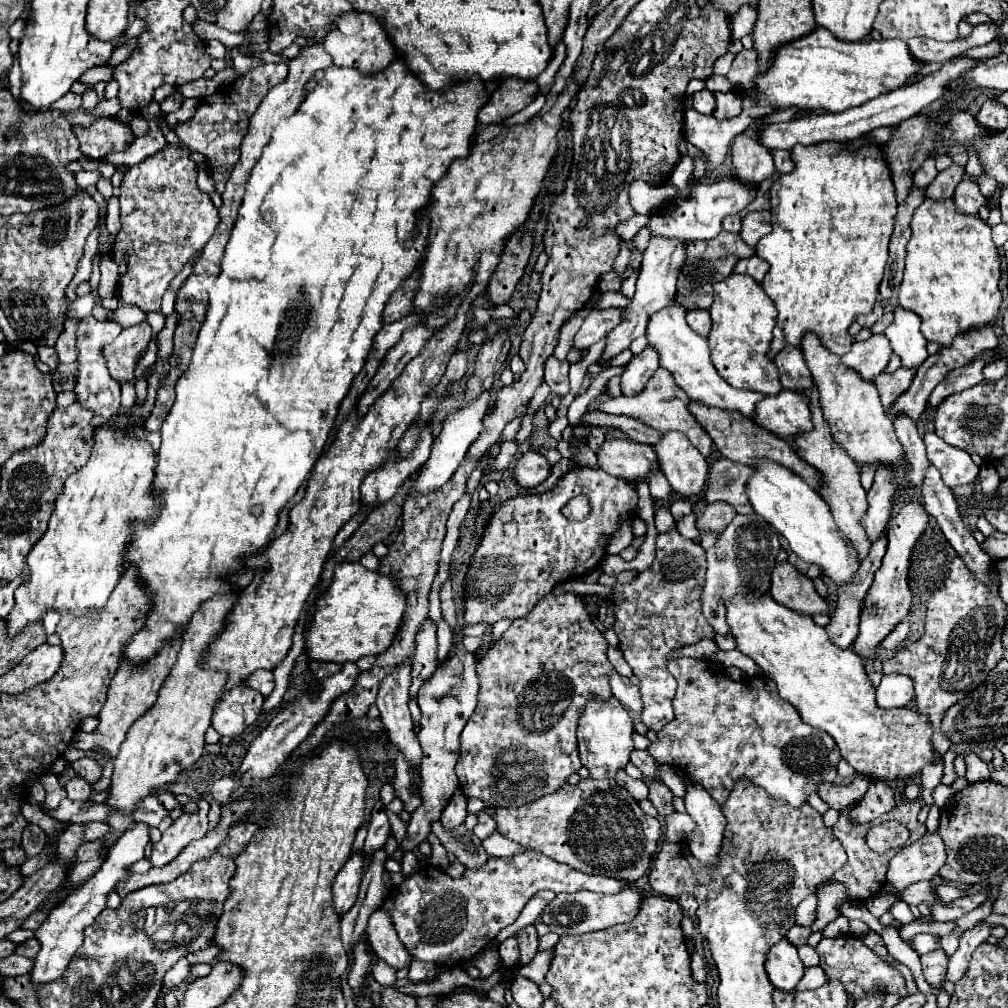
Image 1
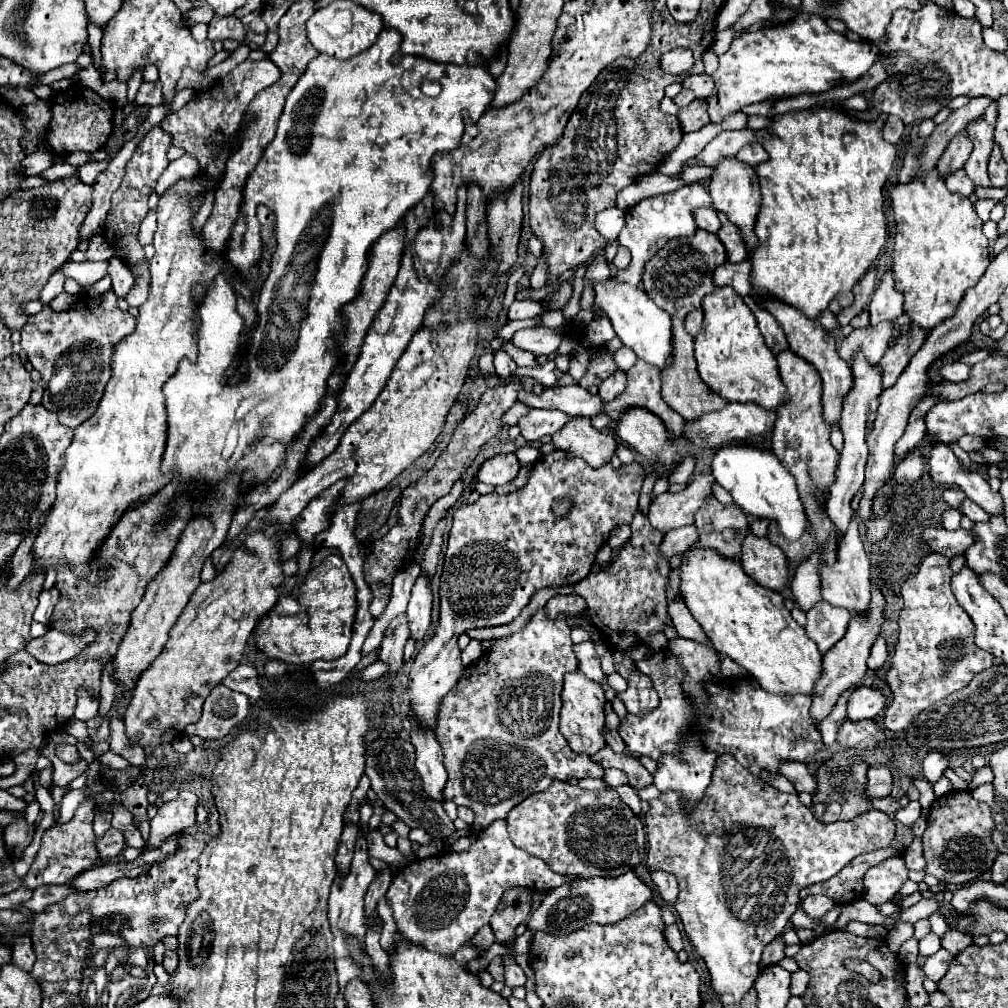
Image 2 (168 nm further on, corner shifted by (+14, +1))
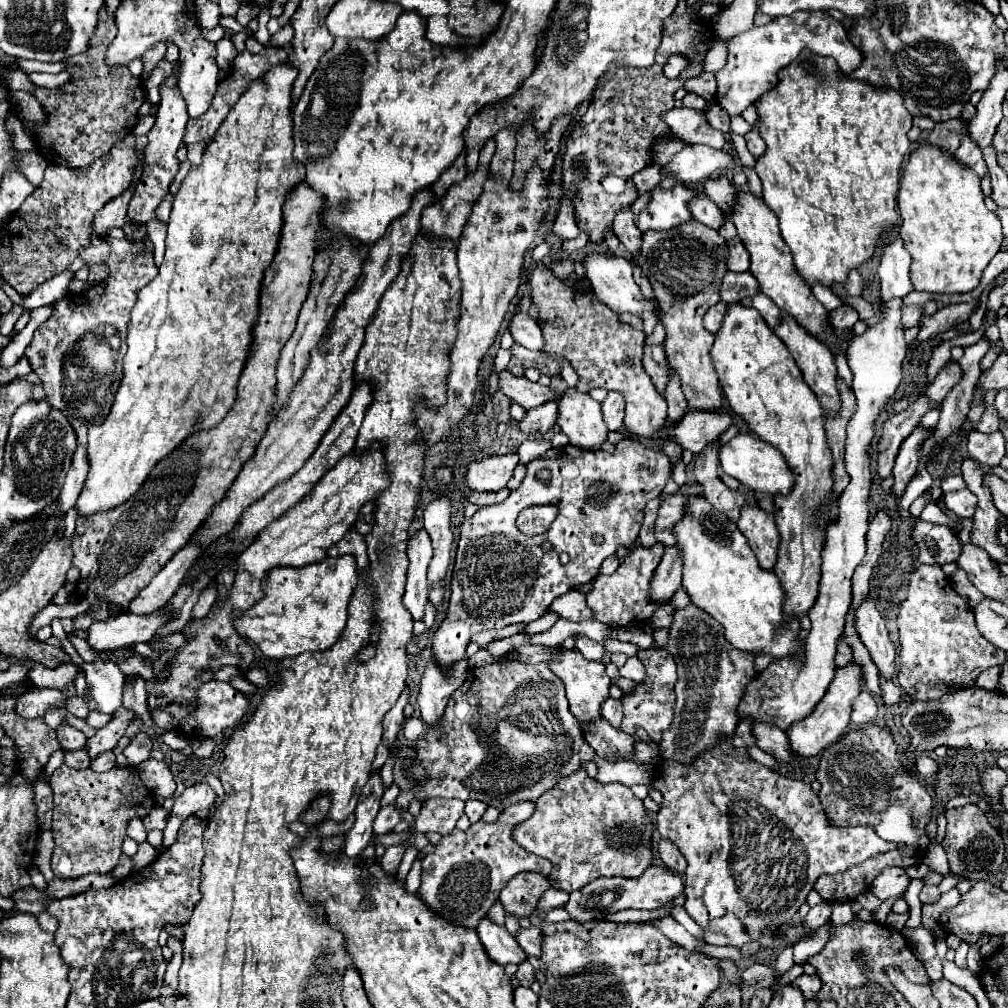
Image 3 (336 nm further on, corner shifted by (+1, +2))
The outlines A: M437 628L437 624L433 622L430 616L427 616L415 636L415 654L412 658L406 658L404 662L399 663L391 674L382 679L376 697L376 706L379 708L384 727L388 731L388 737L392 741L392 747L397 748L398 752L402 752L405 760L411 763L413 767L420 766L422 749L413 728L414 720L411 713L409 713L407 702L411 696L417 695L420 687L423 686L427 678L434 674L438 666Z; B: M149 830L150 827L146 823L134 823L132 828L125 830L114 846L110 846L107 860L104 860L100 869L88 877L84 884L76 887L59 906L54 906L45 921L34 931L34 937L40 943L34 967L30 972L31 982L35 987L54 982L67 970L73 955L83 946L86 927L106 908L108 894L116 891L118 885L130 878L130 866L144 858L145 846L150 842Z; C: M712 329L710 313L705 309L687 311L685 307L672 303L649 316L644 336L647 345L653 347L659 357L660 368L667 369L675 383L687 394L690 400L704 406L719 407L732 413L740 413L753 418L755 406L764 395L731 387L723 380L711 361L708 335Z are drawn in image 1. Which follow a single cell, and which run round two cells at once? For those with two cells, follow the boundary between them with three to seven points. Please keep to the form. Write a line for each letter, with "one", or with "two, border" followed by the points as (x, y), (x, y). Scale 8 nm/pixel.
A: two, border (412, 658), (411, 683), (408, 691), (410, 696)
B: one
C: two, border (688, 311), (685, 316), (686, 322), (697, 333), (707, 337)

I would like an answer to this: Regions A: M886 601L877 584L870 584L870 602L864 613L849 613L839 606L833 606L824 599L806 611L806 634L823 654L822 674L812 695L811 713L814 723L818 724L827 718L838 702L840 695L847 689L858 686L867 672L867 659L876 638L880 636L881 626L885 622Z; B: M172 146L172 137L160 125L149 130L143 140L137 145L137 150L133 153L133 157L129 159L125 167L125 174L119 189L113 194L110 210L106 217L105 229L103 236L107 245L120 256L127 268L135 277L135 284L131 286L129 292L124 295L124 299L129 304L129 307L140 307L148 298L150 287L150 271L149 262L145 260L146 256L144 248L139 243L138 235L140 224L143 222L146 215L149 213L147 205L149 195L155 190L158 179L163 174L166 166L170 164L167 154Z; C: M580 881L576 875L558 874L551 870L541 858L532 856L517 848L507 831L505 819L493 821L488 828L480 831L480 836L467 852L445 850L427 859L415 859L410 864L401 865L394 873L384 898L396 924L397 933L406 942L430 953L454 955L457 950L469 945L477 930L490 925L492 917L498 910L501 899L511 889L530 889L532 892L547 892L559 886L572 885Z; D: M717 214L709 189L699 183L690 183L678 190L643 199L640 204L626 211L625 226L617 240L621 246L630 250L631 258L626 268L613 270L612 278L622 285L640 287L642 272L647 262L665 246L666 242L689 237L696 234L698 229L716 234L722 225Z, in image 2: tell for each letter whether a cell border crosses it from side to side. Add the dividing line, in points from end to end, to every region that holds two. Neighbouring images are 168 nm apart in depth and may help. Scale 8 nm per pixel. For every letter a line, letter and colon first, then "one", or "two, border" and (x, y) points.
A: two, border (851, 614), (844, 634), (823, 654)
B: one
C: one
D: two, border (713, 208), (699, 208), (694, 213), (698, 228)

